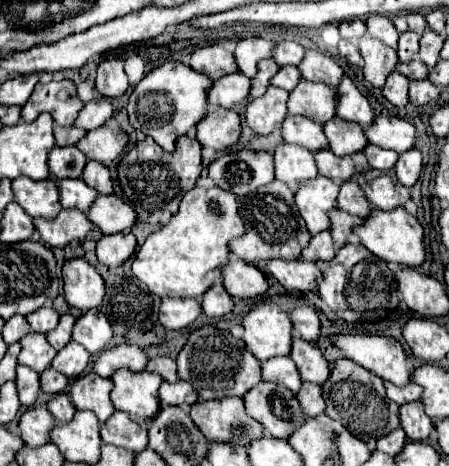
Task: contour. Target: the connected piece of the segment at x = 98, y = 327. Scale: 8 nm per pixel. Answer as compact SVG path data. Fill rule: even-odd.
M97 309L83 313L73 327L73 341L81 343L91 355L105 351L111 339L113 339L111 323Z

